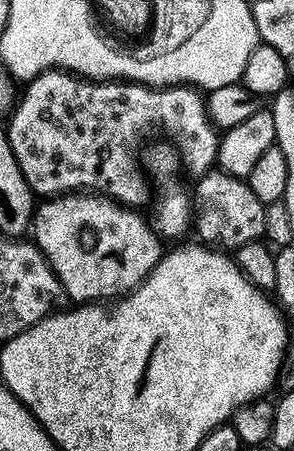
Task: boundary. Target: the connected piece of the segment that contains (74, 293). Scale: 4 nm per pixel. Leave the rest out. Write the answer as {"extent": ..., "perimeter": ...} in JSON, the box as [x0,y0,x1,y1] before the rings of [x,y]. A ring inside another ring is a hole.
{"extent":[33,193,159,304],"perimeter":[[[66,193],[37,204],[33,242],[41,249],[63,292],[69,298],[71,295],[75,304],[117,300],[133,291],[154,268],[159,236],[152,227],[150,232],[149,225],[134,211],[98,193]]]}

